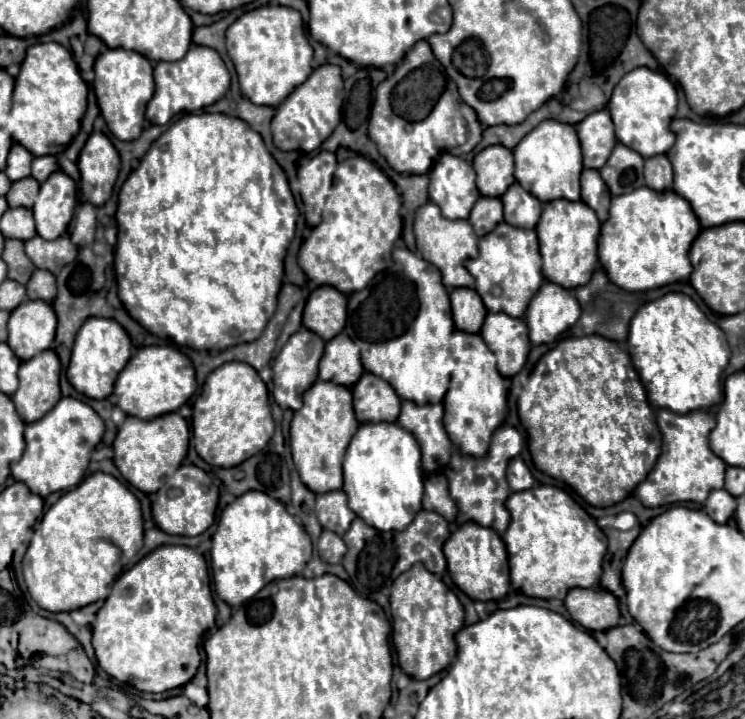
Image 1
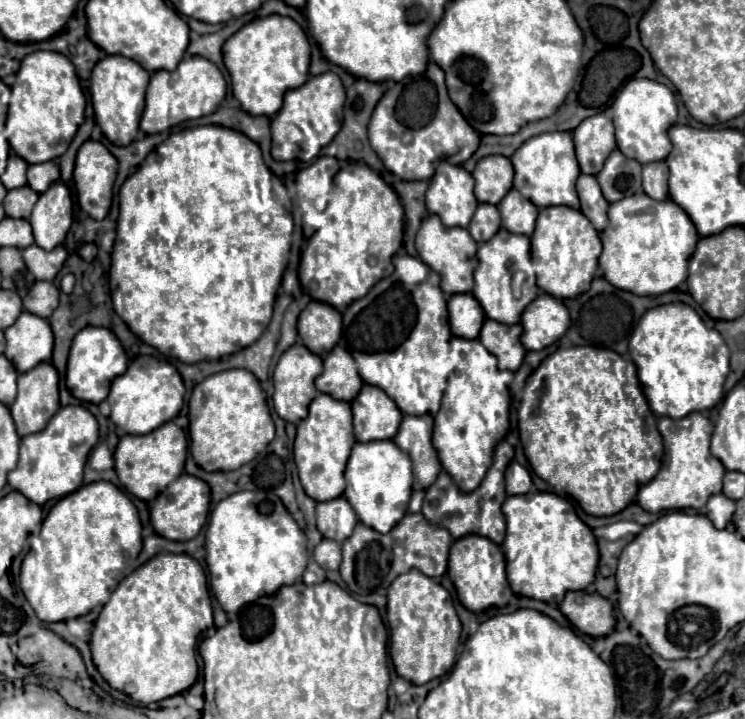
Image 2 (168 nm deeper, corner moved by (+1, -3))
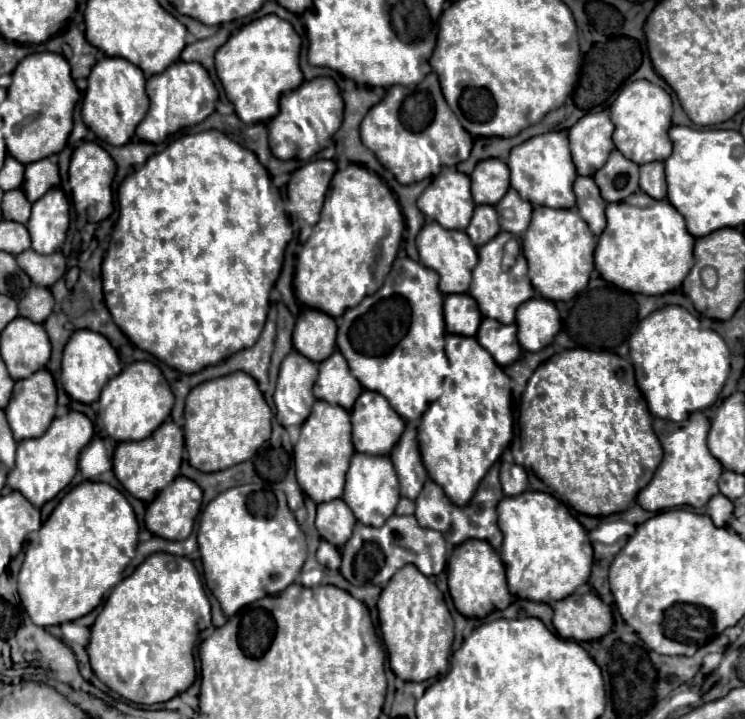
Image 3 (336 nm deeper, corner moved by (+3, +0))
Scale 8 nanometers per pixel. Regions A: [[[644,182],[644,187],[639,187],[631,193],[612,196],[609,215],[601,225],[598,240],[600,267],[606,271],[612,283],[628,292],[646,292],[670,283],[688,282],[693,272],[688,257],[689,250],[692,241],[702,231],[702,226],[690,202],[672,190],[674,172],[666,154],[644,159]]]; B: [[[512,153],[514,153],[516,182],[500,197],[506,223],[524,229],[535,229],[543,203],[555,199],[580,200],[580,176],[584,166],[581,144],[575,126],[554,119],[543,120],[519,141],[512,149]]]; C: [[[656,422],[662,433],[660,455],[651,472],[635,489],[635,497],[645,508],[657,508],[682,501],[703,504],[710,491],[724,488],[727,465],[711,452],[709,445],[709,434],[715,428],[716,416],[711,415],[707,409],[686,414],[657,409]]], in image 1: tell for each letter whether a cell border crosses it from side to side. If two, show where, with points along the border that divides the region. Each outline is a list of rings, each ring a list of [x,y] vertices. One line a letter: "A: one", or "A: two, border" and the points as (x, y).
A: two, border (645, 186), (659, 190), (671, 190)
B: two, border (516, 182), (529, 192), (542, 203)
C: one

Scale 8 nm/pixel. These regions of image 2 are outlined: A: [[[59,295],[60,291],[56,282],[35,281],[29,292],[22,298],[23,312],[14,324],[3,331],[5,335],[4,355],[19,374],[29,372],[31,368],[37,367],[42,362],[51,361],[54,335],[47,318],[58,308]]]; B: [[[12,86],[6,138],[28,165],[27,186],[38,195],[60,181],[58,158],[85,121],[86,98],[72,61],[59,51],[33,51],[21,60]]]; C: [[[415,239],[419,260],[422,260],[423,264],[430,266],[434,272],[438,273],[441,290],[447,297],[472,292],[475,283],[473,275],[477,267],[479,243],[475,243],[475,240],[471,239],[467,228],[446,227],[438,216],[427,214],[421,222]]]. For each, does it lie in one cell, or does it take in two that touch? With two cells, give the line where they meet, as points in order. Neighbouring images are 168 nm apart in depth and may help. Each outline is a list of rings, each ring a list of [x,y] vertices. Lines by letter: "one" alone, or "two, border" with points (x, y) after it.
A: two, border (23, 311), (29, 311), (46, 319)
B: two, border (56, 160), (52, 159), (29, 165)
C: one

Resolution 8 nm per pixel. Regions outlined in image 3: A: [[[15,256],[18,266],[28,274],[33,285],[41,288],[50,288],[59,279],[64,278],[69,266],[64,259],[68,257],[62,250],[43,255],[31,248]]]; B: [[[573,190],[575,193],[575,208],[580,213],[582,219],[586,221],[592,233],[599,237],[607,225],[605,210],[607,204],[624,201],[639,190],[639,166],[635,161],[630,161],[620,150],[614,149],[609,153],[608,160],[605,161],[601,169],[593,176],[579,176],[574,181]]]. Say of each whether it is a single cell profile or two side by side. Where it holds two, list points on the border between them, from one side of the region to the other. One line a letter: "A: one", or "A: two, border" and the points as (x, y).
A: one
B: two, border (593, 176), (592, 179), (600, 195), (607, 203)

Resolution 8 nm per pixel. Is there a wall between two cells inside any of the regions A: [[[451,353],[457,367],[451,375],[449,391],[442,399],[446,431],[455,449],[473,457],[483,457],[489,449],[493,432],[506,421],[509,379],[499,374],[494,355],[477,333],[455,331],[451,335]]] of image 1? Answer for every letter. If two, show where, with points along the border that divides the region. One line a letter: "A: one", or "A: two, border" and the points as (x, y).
A: one

